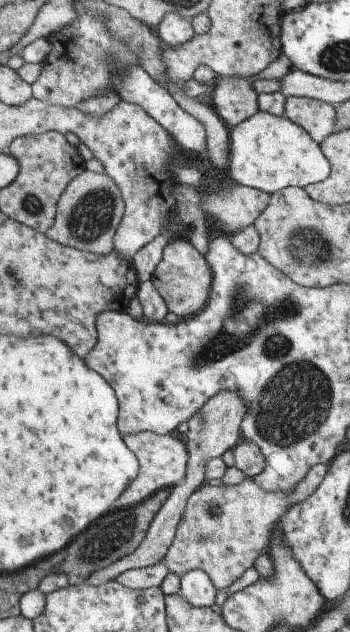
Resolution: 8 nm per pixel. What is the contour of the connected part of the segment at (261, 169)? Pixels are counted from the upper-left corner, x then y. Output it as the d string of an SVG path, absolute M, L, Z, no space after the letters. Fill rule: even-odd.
M259 111L227 131L229 156L227 180L245 187L255 188L267 195L283 188L301 187L322 182L329 175L327 158L297 124L287 118Z

